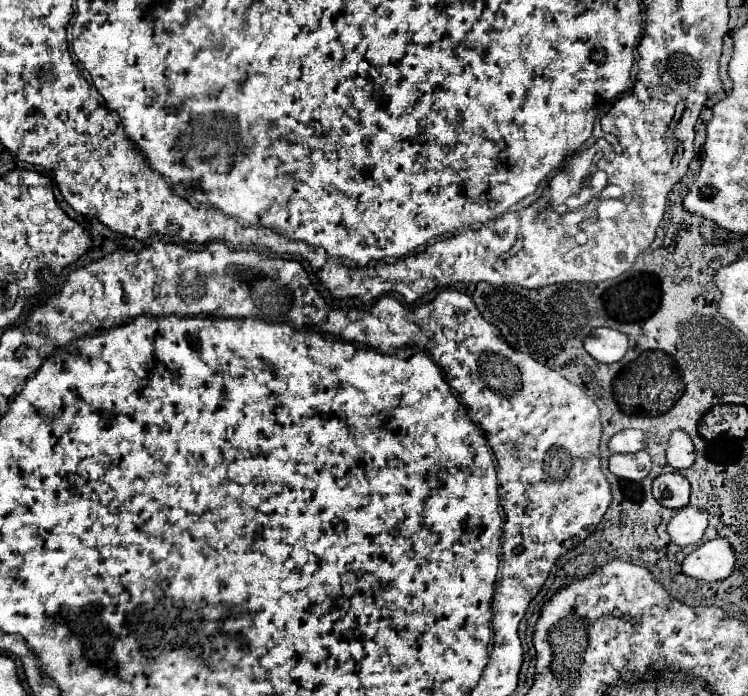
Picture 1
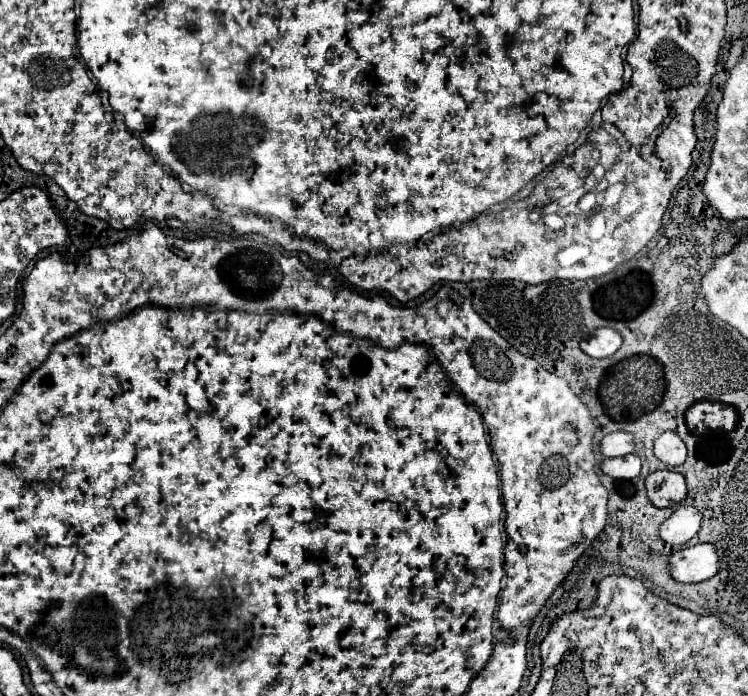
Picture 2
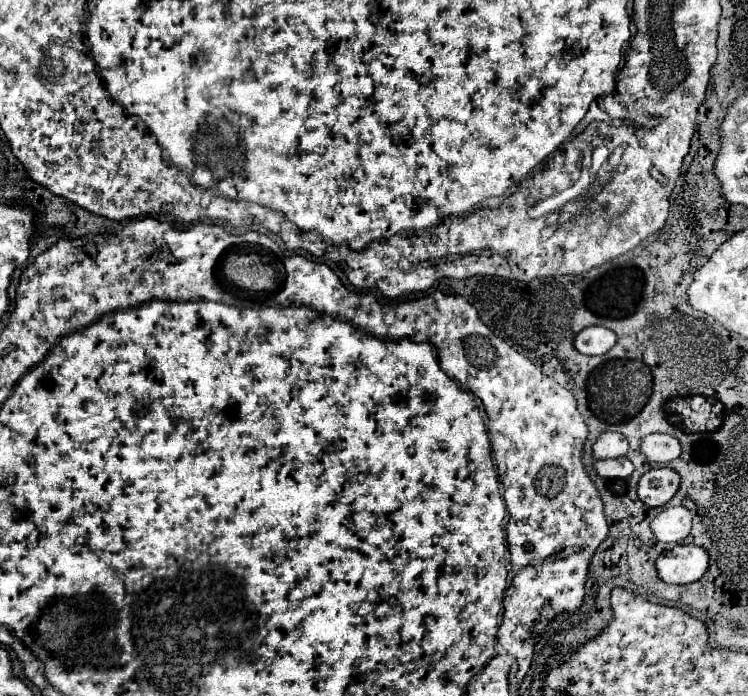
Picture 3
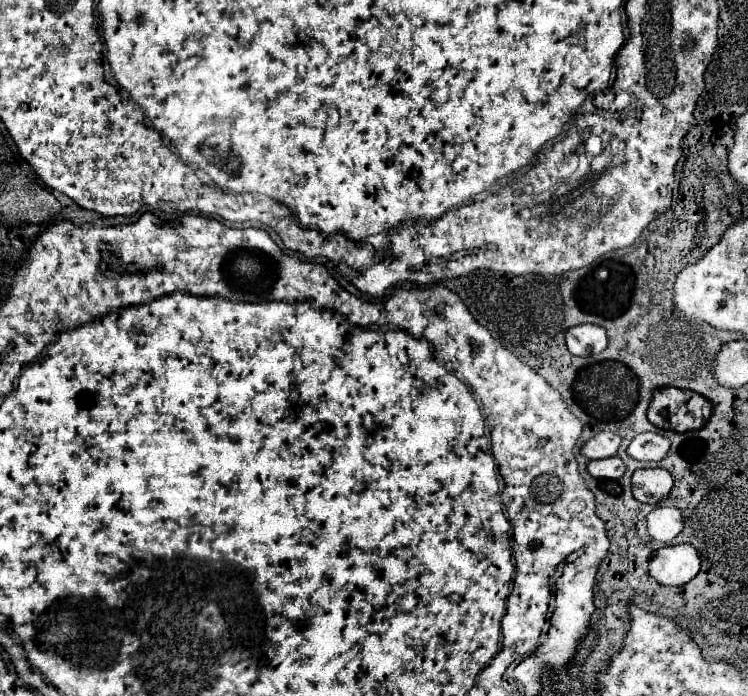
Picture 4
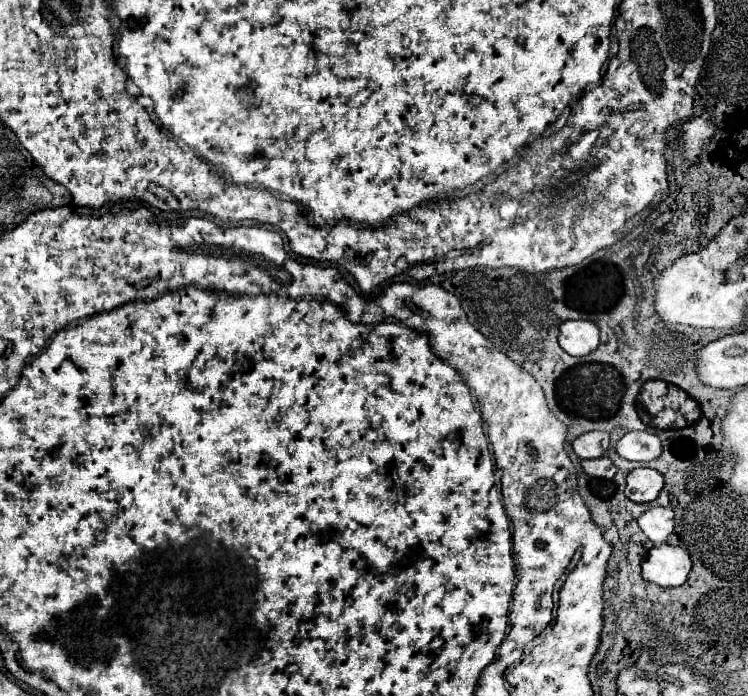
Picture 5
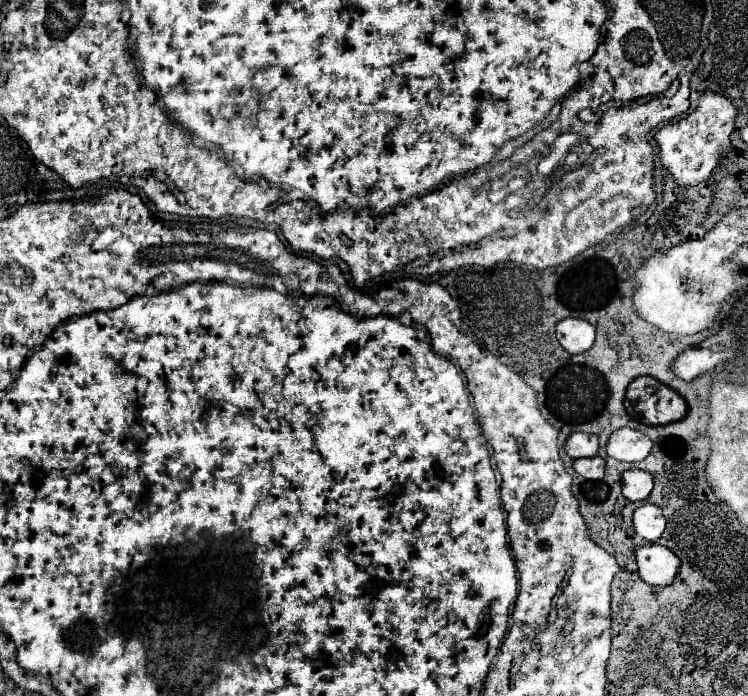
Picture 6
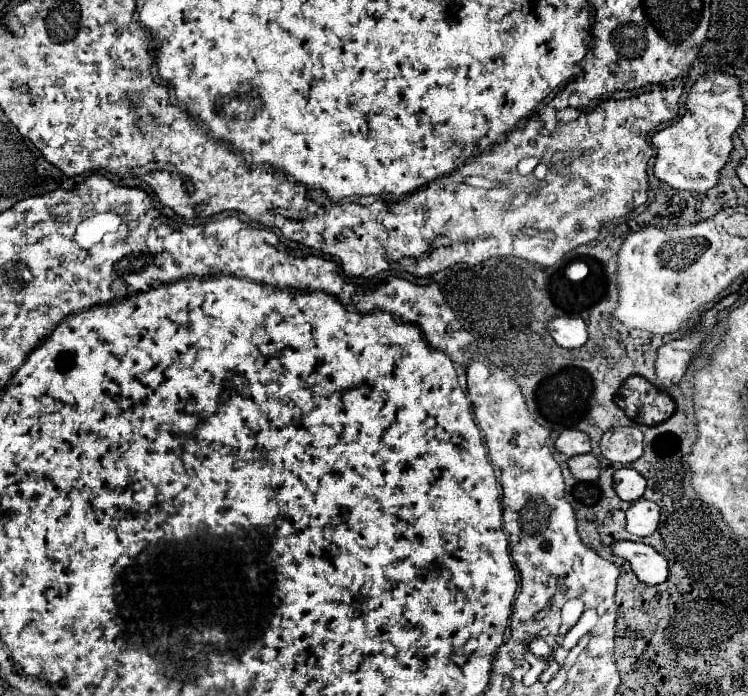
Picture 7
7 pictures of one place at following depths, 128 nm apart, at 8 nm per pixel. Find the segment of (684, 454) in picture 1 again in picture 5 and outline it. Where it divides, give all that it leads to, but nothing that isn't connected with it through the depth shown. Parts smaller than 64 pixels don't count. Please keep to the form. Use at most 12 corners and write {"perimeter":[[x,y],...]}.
{"perimeter":[[628,432],[616,452],[634,462],[662,454],[662,442],[650,432]]}

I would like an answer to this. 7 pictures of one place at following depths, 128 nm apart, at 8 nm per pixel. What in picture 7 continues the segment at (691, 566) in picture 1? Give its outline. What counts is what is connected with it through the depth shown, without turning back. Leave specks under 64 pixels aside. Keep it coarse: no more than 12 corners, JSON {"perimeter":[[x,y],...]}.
{"perimeter":[[616,542],[640,582],[662,584],[668,558],[644,542]]}

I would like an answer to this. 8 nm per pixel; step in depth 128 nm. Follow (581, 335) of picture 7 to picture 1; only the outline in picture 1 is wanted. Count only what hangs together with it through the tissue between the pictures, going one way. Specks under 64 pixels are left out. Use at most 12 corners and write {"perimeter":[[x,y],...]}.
{"perimeter":[[596,328],[584,348],[602,364],[620,362],[628,336],[612,328]]}

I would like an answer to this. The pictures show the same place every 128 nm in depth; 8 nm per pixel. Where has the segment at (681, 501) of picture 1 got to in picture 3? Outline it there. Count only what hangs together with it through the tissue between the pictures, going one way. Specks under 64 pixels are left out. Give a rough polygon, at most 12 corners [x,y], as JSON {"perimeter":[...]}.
{"perimeter":[[670,468],[646,472],[638,482],[644,504],[664,506],[680,488]]}

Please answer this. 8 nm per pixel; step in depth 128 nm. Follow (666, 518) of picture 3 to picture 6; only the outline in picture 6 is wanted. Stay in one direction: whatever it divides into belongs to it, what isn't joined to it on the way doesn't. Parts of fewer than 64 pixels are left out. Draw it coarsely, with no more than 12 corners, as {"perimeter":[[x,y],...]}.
{"perimeter":[[644,504],[634,512],[634,530],[658,540],[666,528],[662,510]]}

